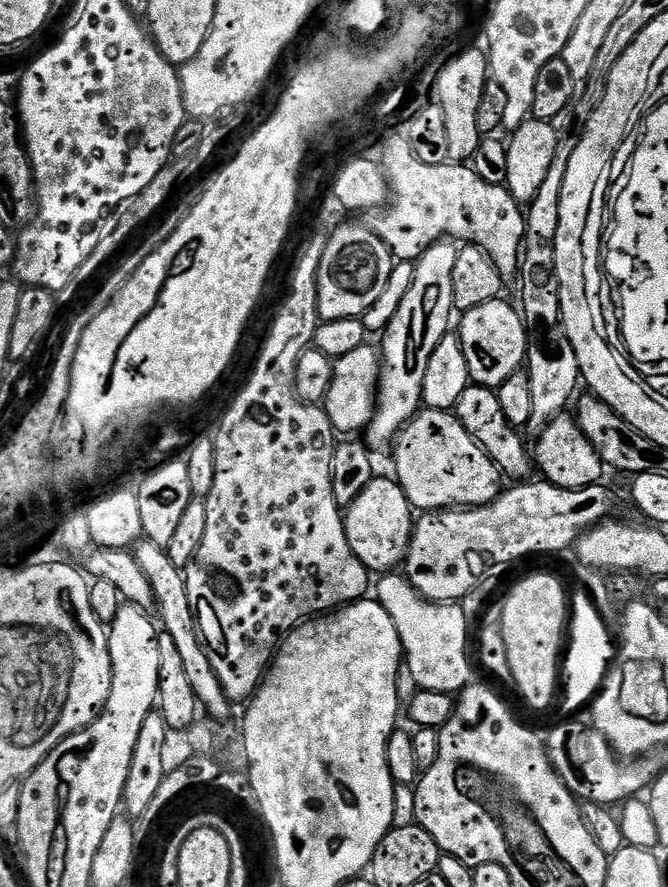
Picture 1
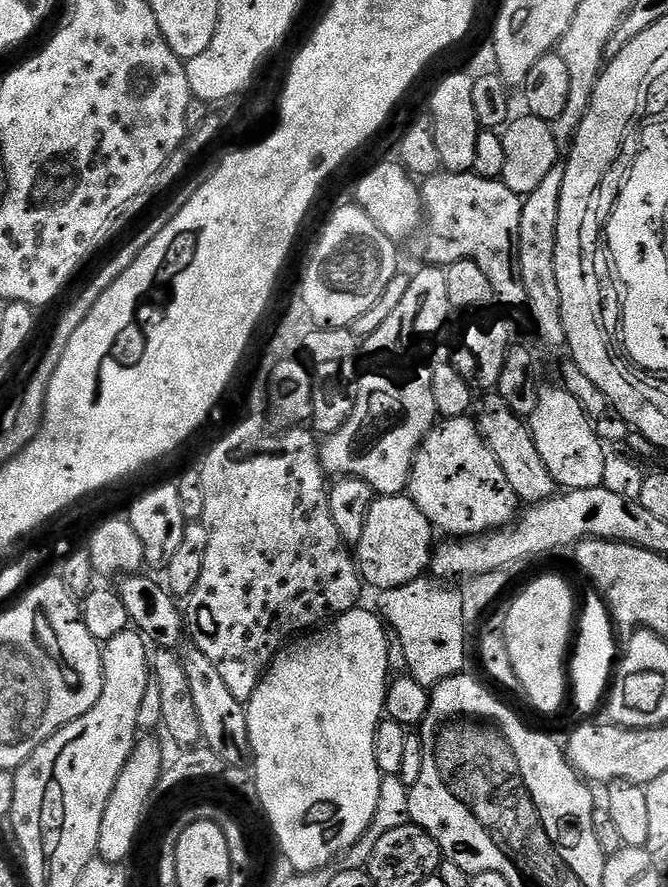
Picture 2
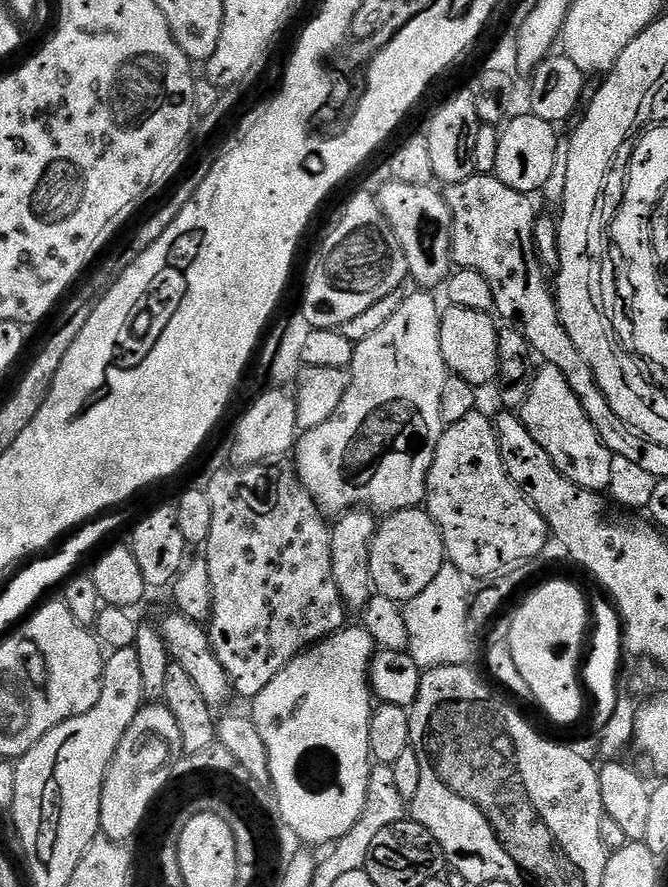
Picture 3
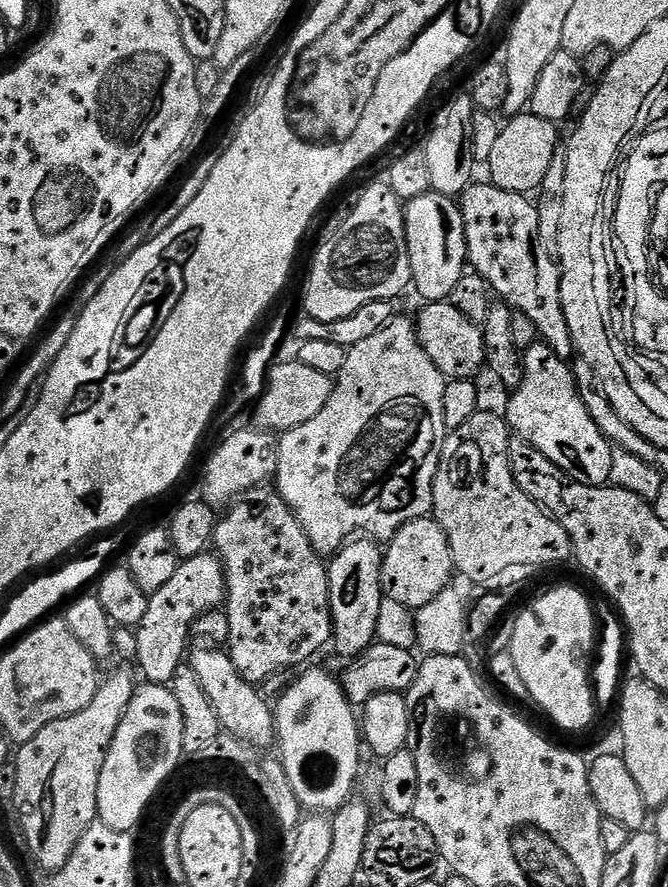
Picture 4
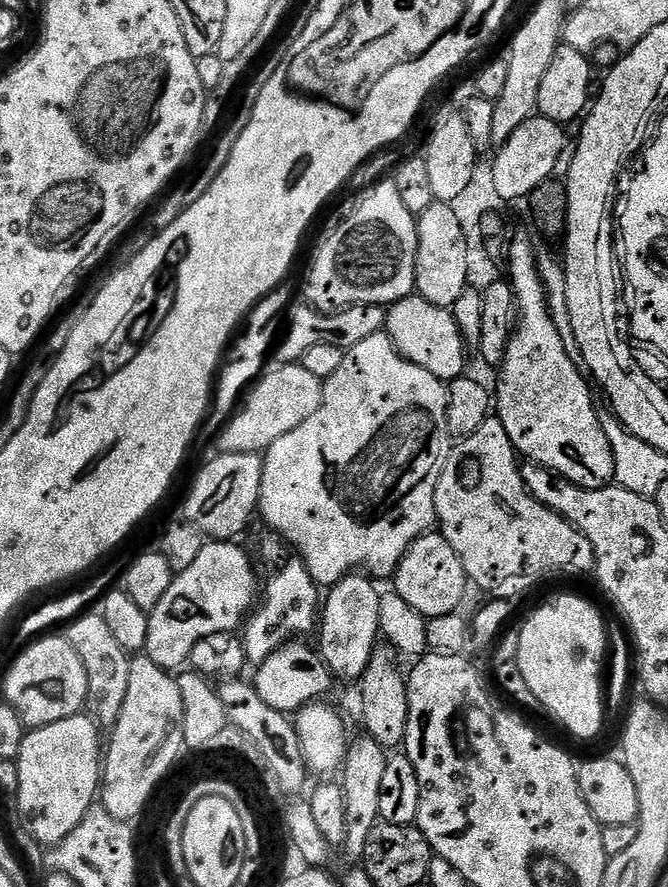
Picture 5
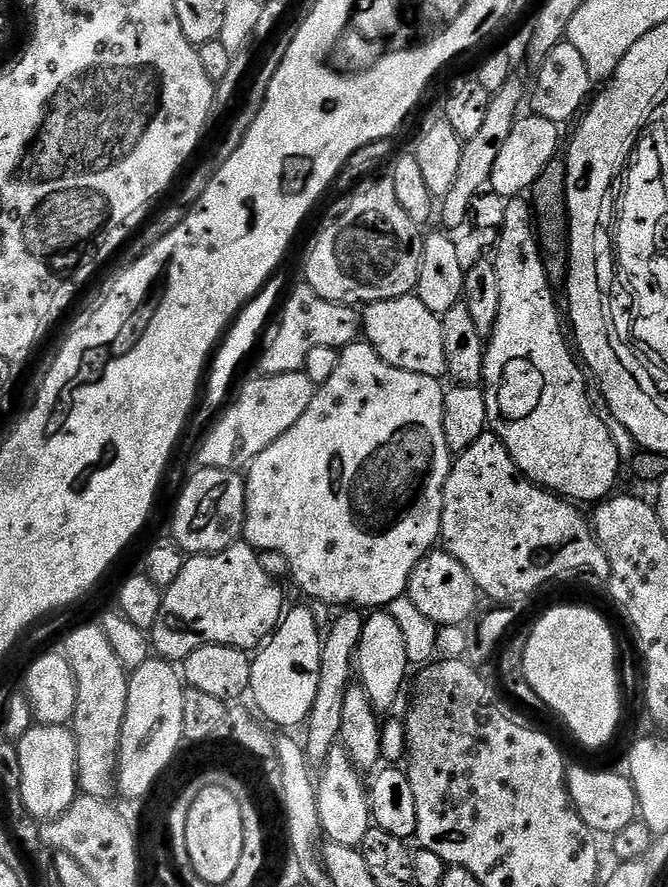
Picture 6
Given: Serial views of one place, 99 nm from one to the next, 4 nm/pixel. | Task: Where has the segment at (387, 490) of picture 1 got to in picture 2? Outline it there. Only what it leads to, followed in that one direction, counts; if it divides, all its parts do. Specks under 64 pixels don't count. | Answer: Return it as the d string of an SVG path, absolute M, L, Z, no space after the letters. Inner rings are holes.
M377 495L370 506L362 538L354 545L354 559L360 569L360 578L365 585L375 590L406 586L408 582L421 579L432 563L434 543L432 523L418 510L411 496Z

